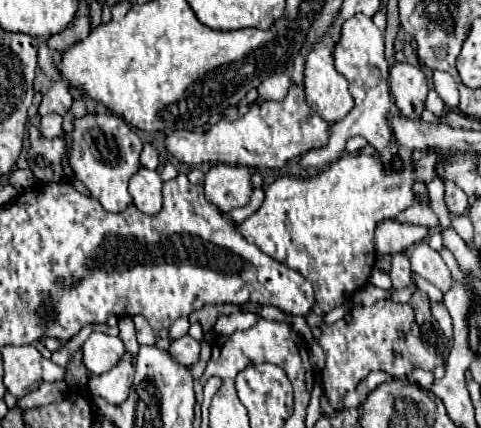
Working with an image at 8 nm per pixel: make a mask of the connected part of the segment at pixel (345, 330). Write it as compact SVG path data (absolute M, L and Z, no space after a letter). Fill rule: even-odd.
M385 299L377 301L371 307L355 307L351 311L353 323L345 323L343 319L339 319L333 325L321 325L319 345L325 351L325 367L321 371L325 381L325 397L335 405L337 399L355 389L357 383L365 379L371 371L385 371L397 379L407 379L411 369L419 367L433 371L437 365L443 365L449 351L453 349L453 321L449 317L449 311L445 307L439 307L439 303L431 303L431 313L437 319L447 341L445 351L435 353L433 357L420 355L422 341L411 333L414 312L409 304L393 303ZM399 333L405 333L405 337L401 337ZM395 353L401 353L401 359L397 359Z

